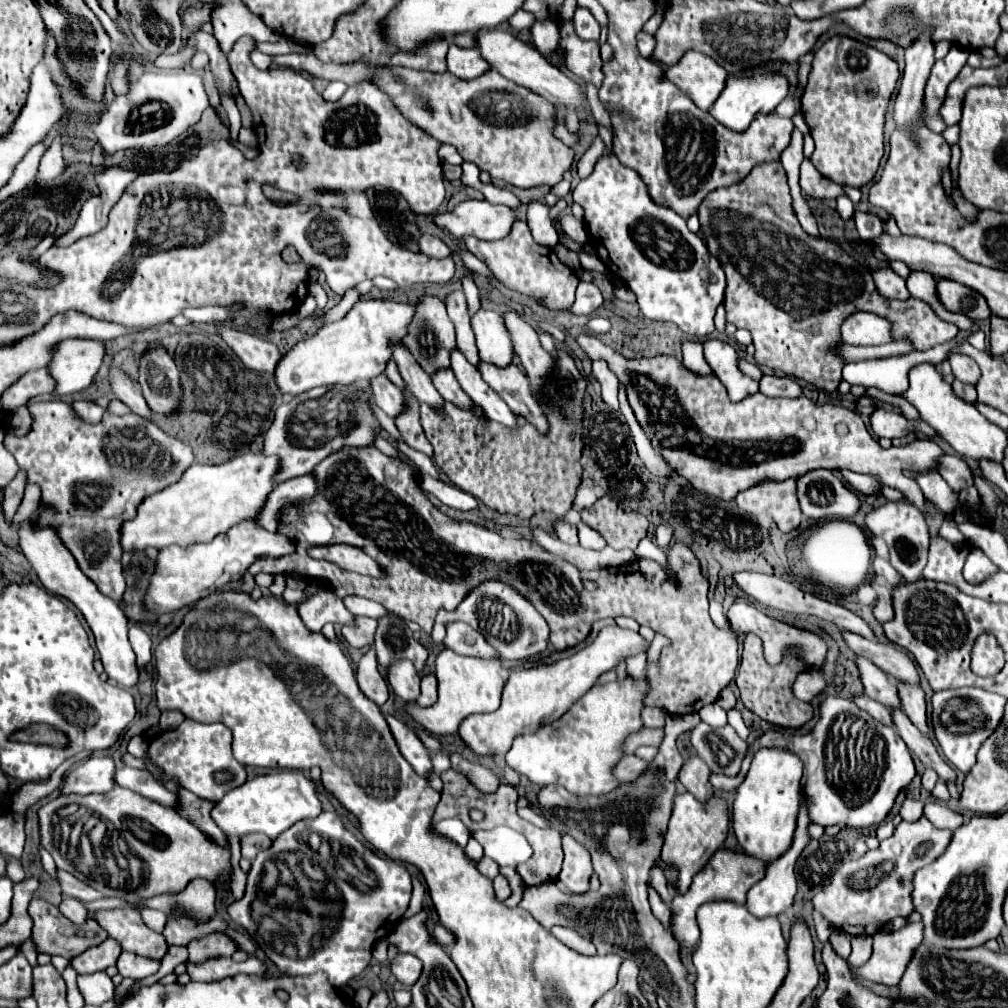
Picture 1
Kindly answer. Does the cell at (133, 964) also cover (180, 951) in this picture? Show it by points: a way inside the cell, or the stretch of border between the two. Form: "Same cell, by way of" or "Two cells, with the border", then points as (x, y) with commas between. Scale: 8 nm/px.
Two cells, with the border (138, 980), (142, 980), (146, 977), (149, 977), (157, 973), (158, 970), (161, 968), (161, 960)

